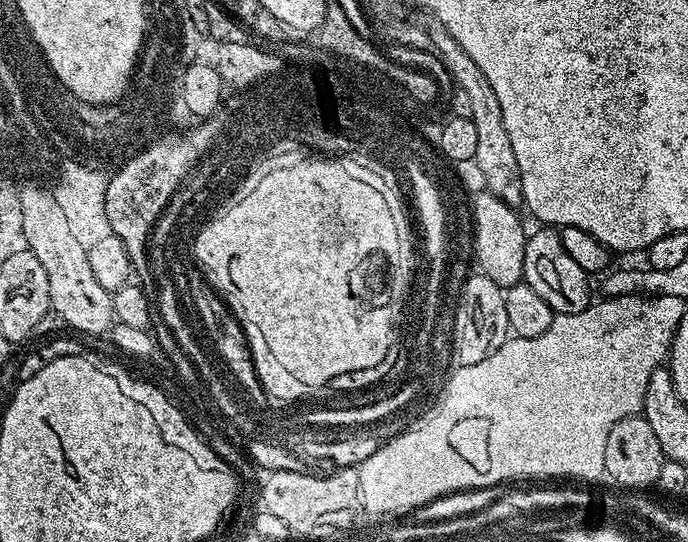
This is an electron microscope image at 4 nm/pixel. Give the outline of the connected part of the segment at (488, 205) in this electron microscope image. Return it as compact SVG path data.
M481 191L477 200L471 201L471 222L474 229L474 261L479 275L490 278L499 288L505 289L521 283L524 278L524 242L526 231L516 217L517 209L502 202L491 192Z

